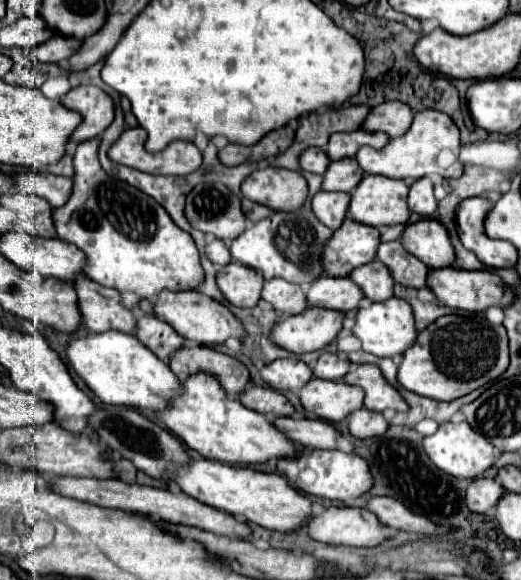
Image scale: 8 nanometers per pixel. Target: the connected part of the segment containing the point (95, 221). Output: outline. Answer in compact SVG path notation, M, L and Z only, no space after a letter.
M93 138L77 144L73 156L73 192L65 206L53 210L57 236L83 250L87 258L83 266L85 276L103 286L119 292L135 292L147 300L155 300L163 288L173 292L193 290L203 280L193 238L151 196L109 176L101 168L97 160L99 140Z

